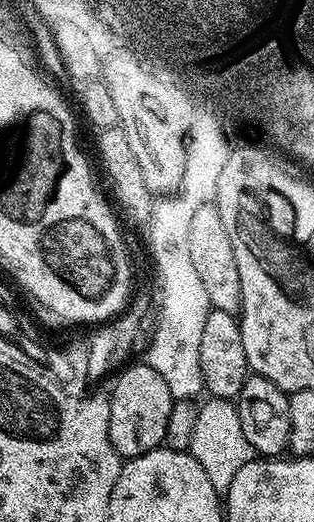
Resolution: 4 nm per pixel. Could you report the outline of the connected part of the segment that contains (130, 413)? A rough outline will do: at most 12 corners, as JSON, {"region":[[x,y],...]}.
{"region":[[147,363],[126,364],[109,398],[122,459],[162,448],[175,398]]}

